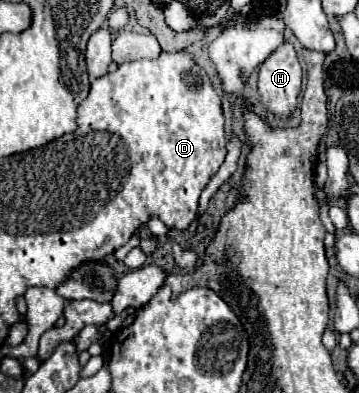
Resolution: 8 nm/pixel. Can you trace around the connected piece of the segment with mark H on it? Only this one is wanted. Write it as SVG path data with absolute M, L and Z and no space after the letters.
M282 41L282 45L266 57L266 61L260 65L258 75L258 95L262 105L272 111L280 119L290 119L290 115L296 111L298 95L302 89L302 67L298 61L298 53L290 41Z

